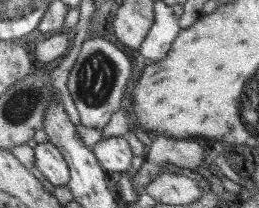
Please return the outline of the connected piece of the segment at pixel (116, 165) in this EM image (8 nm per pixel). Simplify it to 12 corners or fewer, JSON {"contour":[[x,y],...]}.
{"contour":[[125,136],[103,138],[92,149],[114,177],[125,176],[135,154]]}

